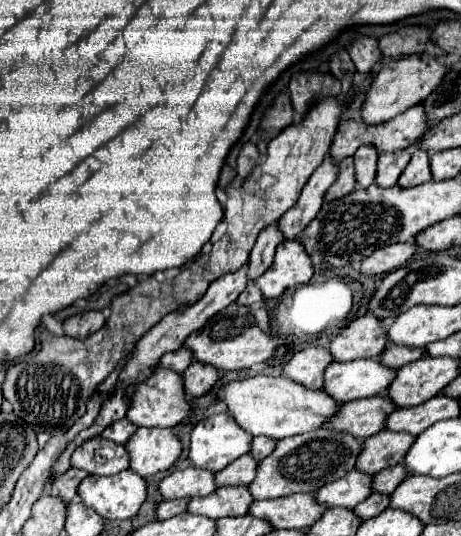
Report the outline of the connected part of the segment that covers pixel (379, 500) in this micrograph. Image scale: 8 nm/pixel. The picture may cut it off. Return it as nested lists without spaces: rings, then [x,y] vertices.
[[[372,494],[372,496],[366,498],[362,504],[358,504],[358,506],[354,508],[354,512],[356,512],[362,520],[368,520],[368,518],[374,518],[374,516],[378,516],[380,512],[384,512],[388,506],[390,506],[390,496],[386,496],[386,494]]]

